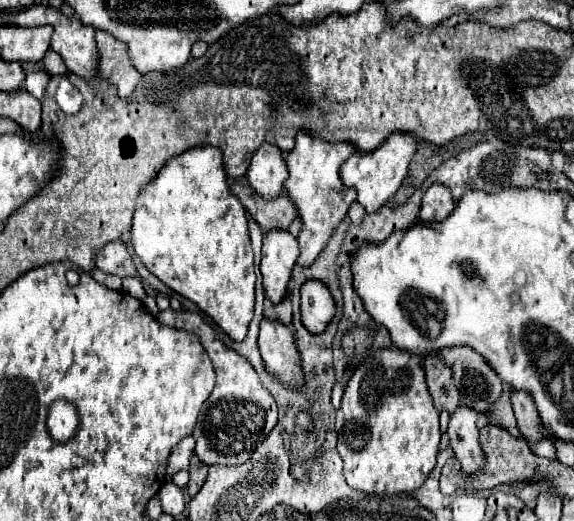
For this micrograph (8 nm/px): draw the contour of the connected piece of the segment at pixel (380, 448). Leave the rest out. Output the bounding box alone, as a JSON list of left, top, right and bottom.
[338,346,440,496]

